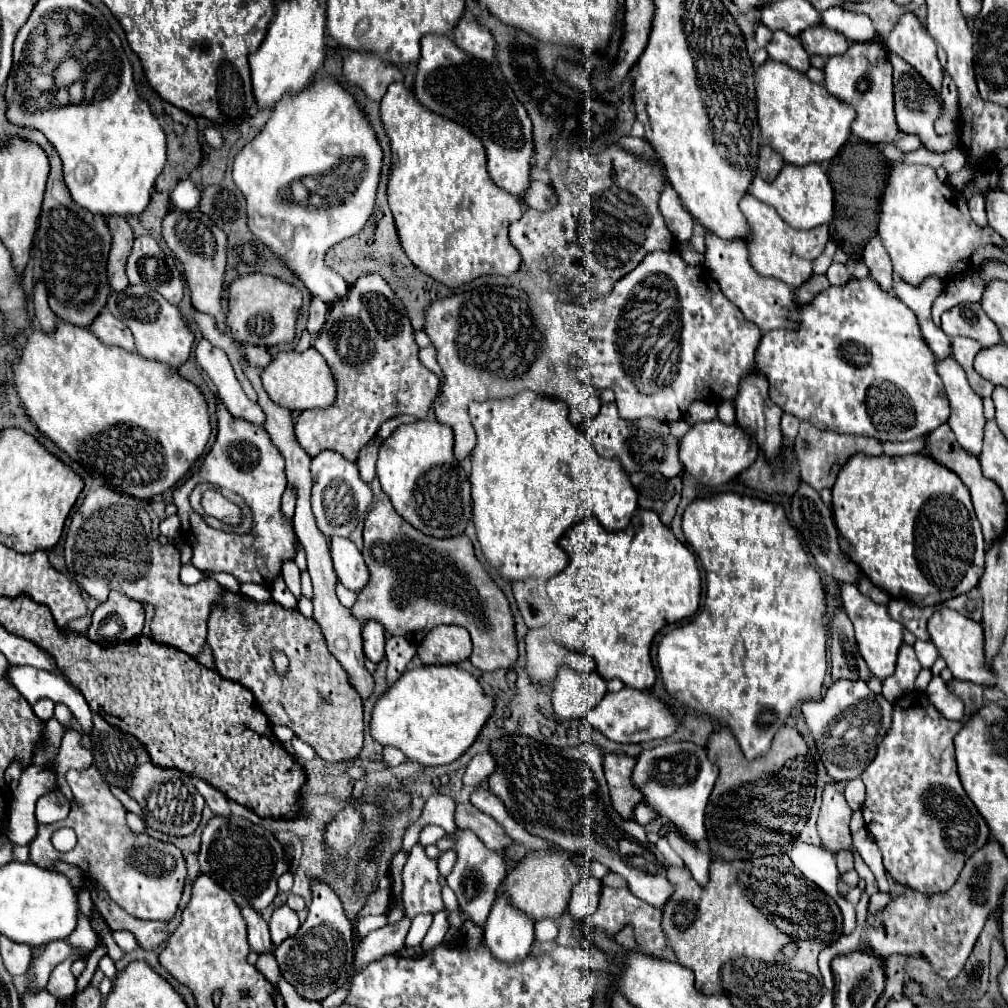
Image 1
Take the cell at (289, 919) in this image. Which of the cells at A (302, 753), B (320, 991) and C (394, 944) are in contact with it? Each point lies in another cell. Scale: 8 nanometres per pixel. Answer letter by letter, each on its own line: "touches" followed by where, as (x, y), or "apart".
A: apart
B: touches (288, 937)
C: apart

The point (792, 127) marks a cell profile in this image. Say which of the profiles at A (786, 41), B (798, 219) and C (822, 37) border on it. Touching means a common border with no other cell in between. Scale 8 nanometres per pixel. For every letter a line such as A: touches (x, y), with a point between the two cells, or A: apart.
A: touches (787, 65)
B: touches (804, 165)
C: apart

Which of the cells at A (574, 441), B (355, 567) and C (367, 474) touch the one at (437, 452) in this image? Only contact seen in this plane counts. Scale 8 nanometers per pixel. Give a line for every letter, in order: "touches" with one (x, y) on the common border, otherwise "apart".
A: touches (471, 498)
B: apart
C: touches (376, 458)

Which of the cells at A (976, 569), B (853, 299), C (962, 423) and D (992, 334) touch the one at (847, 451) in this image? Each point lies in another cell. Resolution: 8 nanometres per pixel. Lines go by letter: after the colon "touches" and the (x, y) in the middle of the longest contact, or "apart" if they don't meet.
A: touches (851, 457)
B: touches (841, 433)
C: apart
D: apart

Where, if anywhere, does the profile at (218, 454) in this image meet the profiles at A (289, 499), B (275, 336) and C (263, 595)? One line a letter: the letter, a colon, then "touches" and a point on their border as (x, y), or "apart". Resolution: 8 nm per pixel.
A: touches (281, 505)
B: apart
C: touches (256, 583)

